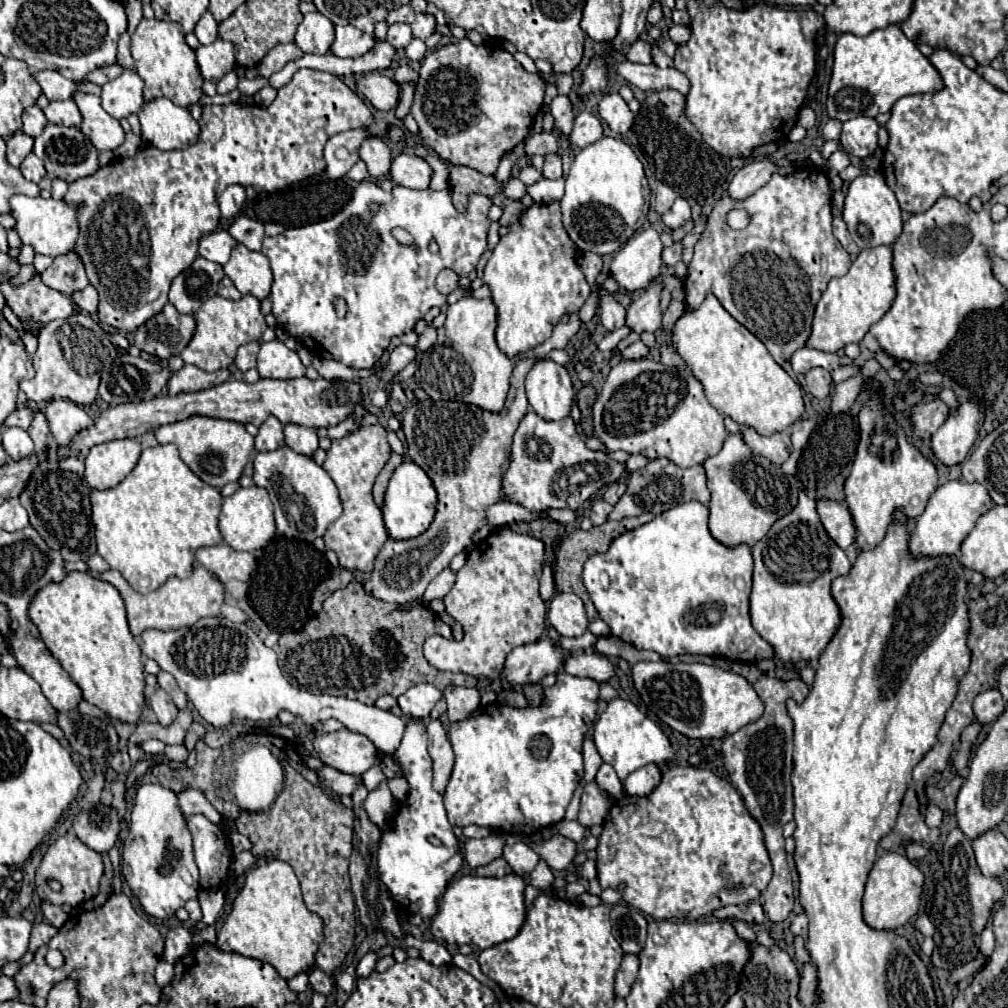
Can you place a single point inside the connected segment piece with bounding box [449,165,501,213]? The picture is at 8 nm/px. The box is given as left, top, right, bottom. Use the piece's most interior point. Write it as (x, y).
(463, 180)

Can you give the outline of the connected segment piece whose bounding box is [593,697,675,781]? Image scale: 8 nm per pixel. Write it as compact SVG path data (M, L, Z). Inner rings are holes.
M619 697L611 699L607 703L605 711L595 721L593 741L595 741L595 747L601 755L601 759L605 763L613 765L613 769L621 781L625 781L633 771L637 771L639 767L643 767L647 763L661 765L675 757L671 743L665 737L665 733L659 729L659 725L653 723L651 719L647 719L631 701L625 701Z

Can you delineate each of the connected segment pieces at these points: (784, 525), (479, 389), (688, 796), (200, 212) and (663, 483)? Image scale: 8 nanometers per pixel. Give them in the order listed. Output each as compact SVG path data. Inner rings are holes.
M803 491L799 493L799 503L797 507L781 517L769 533L755 545L751 547L753 559L755 559L755 571L753 571L753 589L751 589L751 625L753 629L773 647L773 653L777 659L783 663L815 663L825 649L825 645L831 641L837 625L839 625L839 609L837 603L831 597L831 583L835 577L847 575L851 569L851 563L845 555L843 549L837 547L837 543L825 533L817 511L815 511L815 501L809 499Z
M461 297L449 305L443 329L439 329L439 341L429 351L421 353L419 373L421 389L433 401L463 401L477 405L489 413L499 413L505 405L509 391L509 377L513 361L495 343L495 305L491 299ZM431 367L437 375L431 375Z
M669 767L651 795L625 797L609 809L597 845L597 877L601 889L623 885L623 901L655 921L699 921L725 905L747 905L767 887L773 871L767 849L761 845L761 835L741 795L725 779L707 769Z
M299 69L291 83L277 91L277 99L269 107L243 103L205 105L199 119L199 141L185 151L143 147L137 151L139 157L119 159L111 165L99 167L93 175L71 183L67 197L63 199L67 199L67 205L77 211L79 237L73 251L83 261L89 283L99 293L99 323L107 323L119 331L135 331L163 309L171 281L195 261L199 239L215 231L219 225L217 189L237 183L243 187L249 185L257 193L279 191L301 179L317 175L325 169L325 141L331 135L361 129L369 123L369 107L337 75Z
M653 459L643 469L637 469L629 475L627 491L617 501L617 505L613 507L613 511L609 513L607 519L609 521L621 521L625 517L635 517L635 515L641 515L647 511L661 515L661 513L669 511L671 507L681 505L681 503L689 503L689 501L699 501L703 505L709 503L709 491L705 485L703 467L695 465L689 469L681 469L681 467L675 467L675 463L671 463L669 459Z

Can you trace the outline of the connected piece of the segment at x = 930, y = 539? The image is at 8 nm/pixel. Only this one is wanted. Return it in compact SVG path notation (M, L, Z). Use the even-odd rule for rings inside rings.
M949 481L931 495L927 509L921 517L917 517L915 525L909 531L909 553L913 557L941 557L941 555L957 555L961 541L975 527L975 521L993 507L991 497L985 487L979 483L963 483Z

